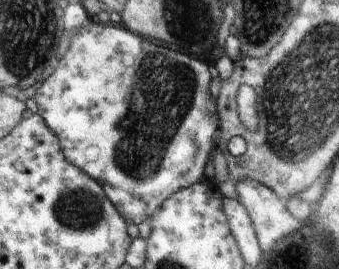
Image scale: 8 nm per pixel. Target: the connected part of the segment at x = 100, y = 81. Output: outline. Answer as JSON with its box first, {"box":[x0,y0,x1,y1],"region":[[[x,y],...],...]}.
{"box":[34,20,220,225],"region":[[[97,20],[89,27],[82,28],[71,41],[71,46],[64,57],[58,61],[51,76],[41,83],[36,89],[34,100],[37,105],[37,113],[45,120],[51,131],[59,138],[65,159],[73,166],[84,170],[92,178],[101,184],[109,201],[117,208],[128,224],[139,225],[147,218],[152,218],[156,209],[171,195],[180,189],[188,188],[203,179],[205,165],[212,158],[216,145],[213,139],[220,137],[220,127],[216,99],[211,96],[209,83],[211,83],[209,65],[201,63],[193,57],[187,57],[187,53],[174,47],[157,43],[140,35],[134,34],[123,25],[113,23],[103,24]]]}

